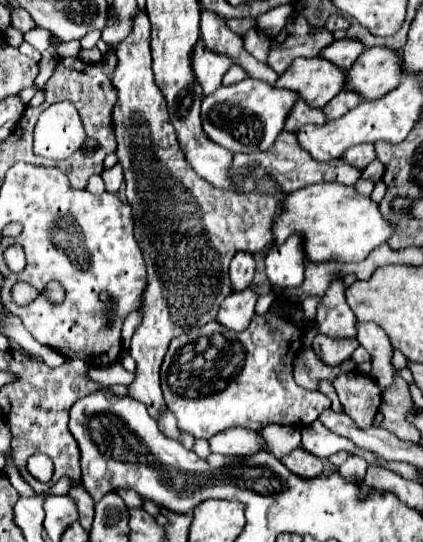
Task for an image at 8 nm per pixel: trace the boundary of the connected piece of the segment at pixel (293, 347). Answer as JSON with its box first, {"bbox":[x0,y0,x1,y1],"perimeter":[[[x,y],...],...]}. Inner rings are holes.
{"bbox":[162,310,330,440],"perimeter":[[[272,310],[264,316],[254,316],[244,332],[232,332],[218,322],[182,334],[170,342],[168,354],[162,364],[162,392],[168,410],[176,416],[178,428],[194,438],[210,440],[214,434],[230,426],[264,428],[268,424],[312,424],[330,400],[320,392],[300,388],[292,378],[292,358],[302,348],[302,328],[286,318],[276,316]]]}

